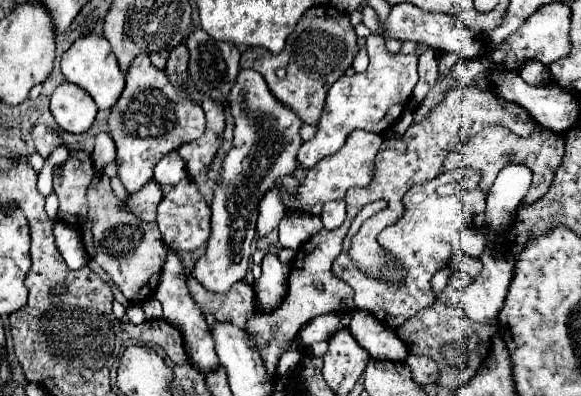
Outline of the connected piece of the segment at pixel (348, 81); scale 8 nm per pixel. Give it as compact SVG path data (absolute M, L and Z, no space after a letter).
M371 34L367 38L367 54L369 68L363 74L341 76L331 86L317 134L299 148L297 160L305 168L311 168L317 160L341 150L353 130L367 130L377 134L387 132L405 110L417 84L417 54L391 54L379 34Z

